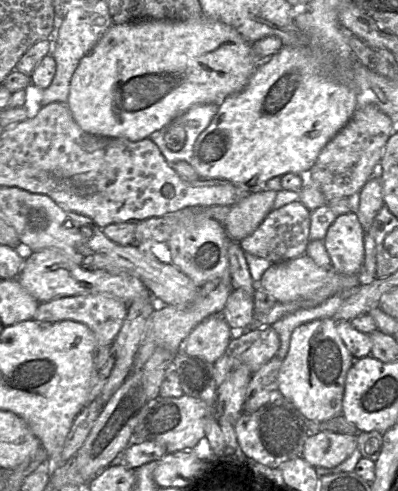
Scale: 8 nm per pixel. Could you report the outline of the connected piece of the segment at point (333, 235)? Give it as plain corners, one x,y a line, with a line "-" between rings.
356,213
337,216
329,226
323,244
331,260
331,269
339,274
361,272
364,262
364,228

